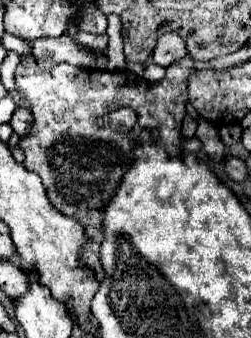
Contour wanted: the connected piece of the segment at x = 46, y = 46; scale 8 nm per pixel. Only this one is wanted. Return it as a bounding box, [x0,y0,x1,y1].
[29,36,97,68]

